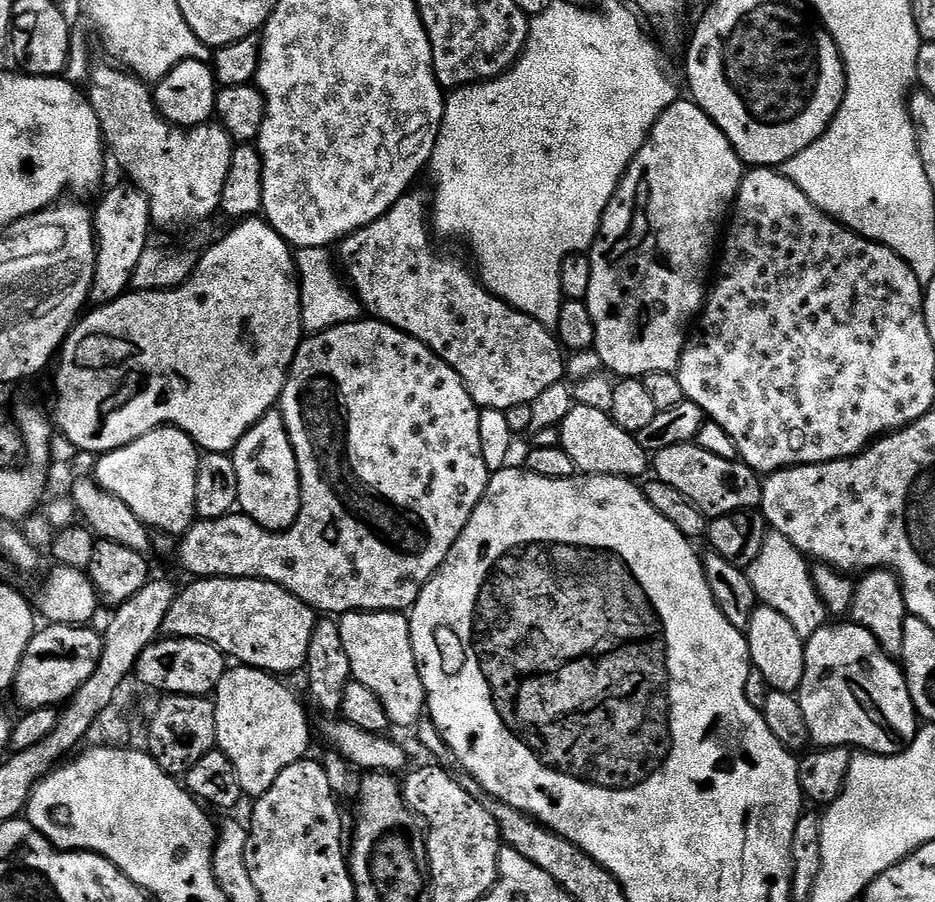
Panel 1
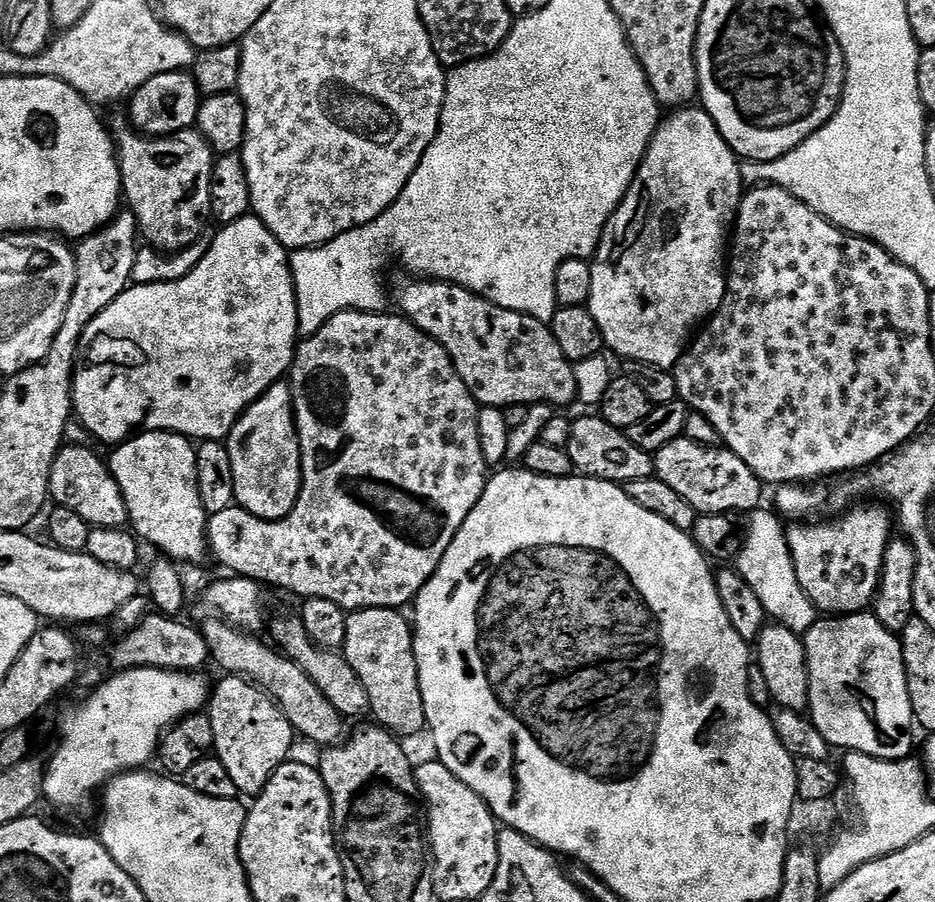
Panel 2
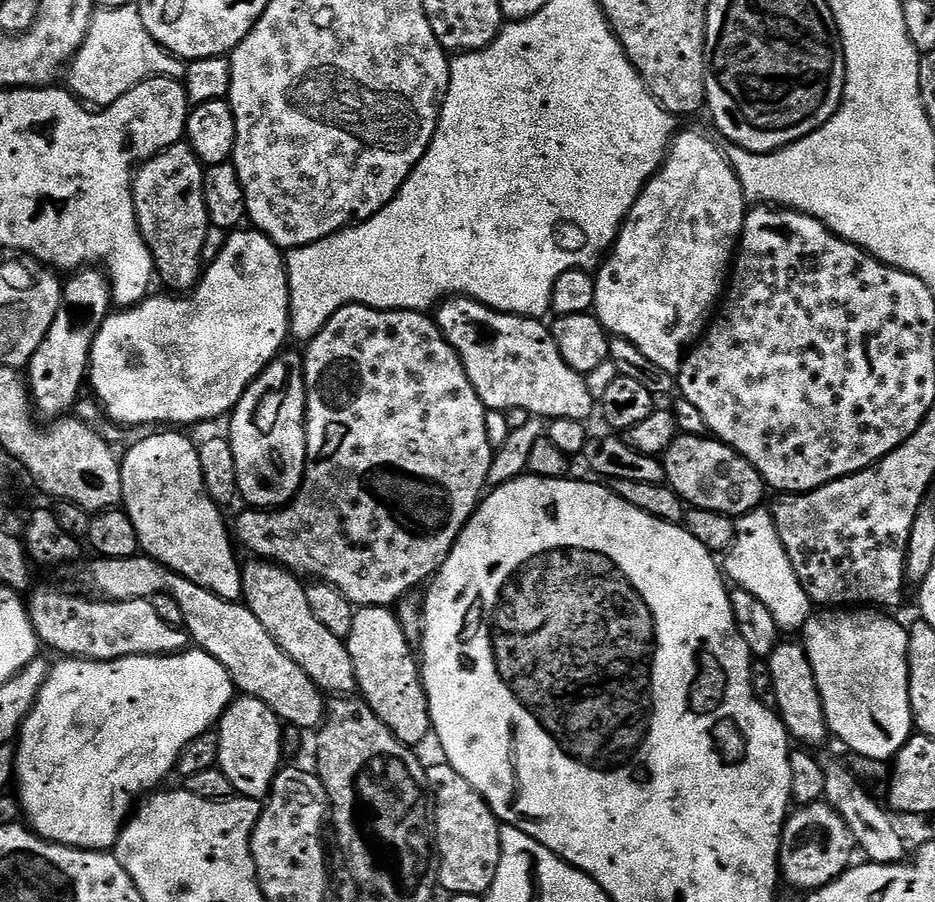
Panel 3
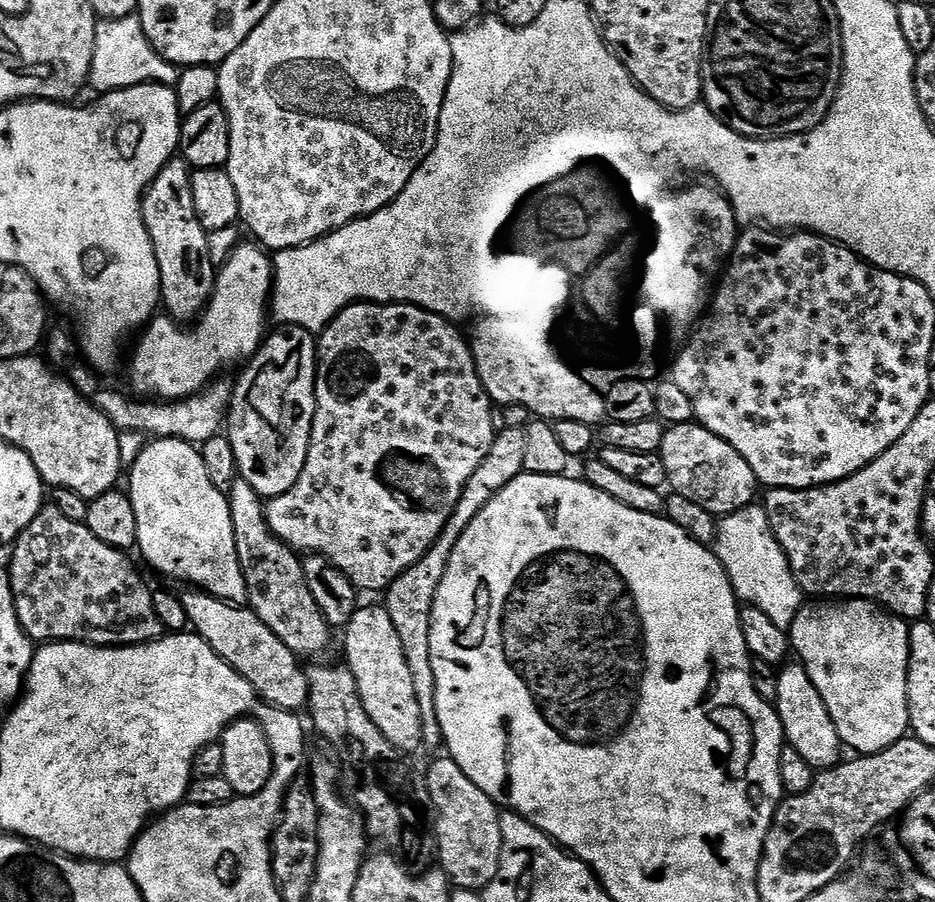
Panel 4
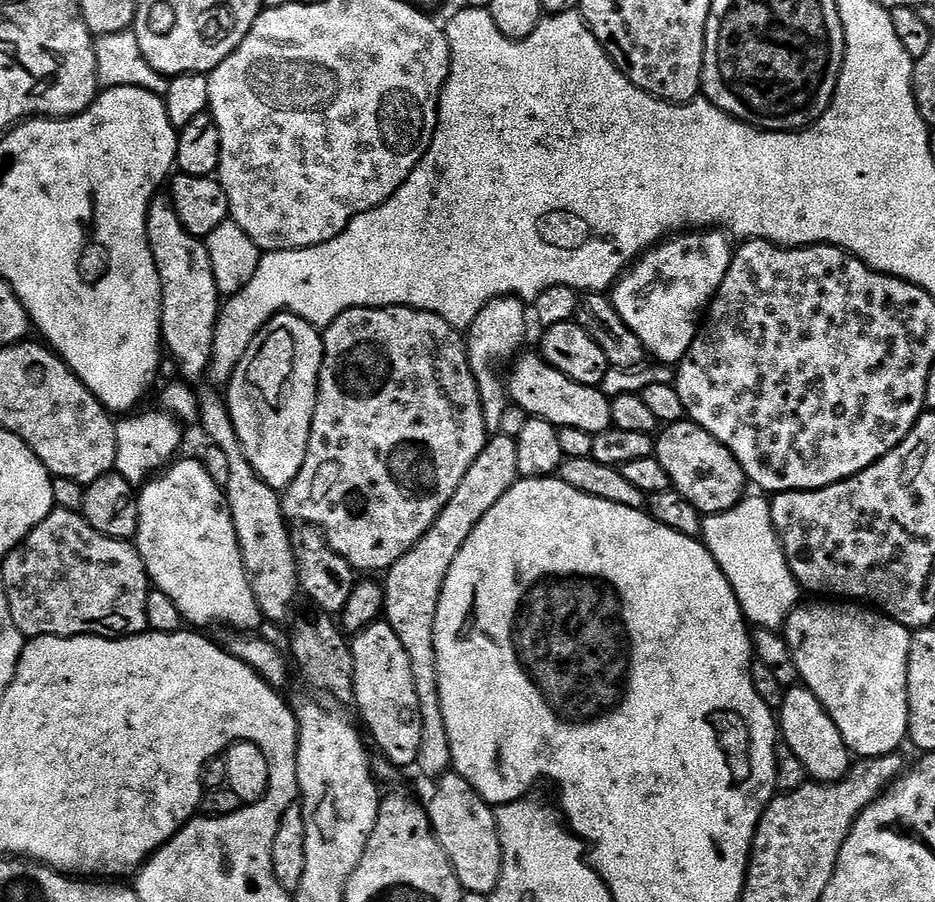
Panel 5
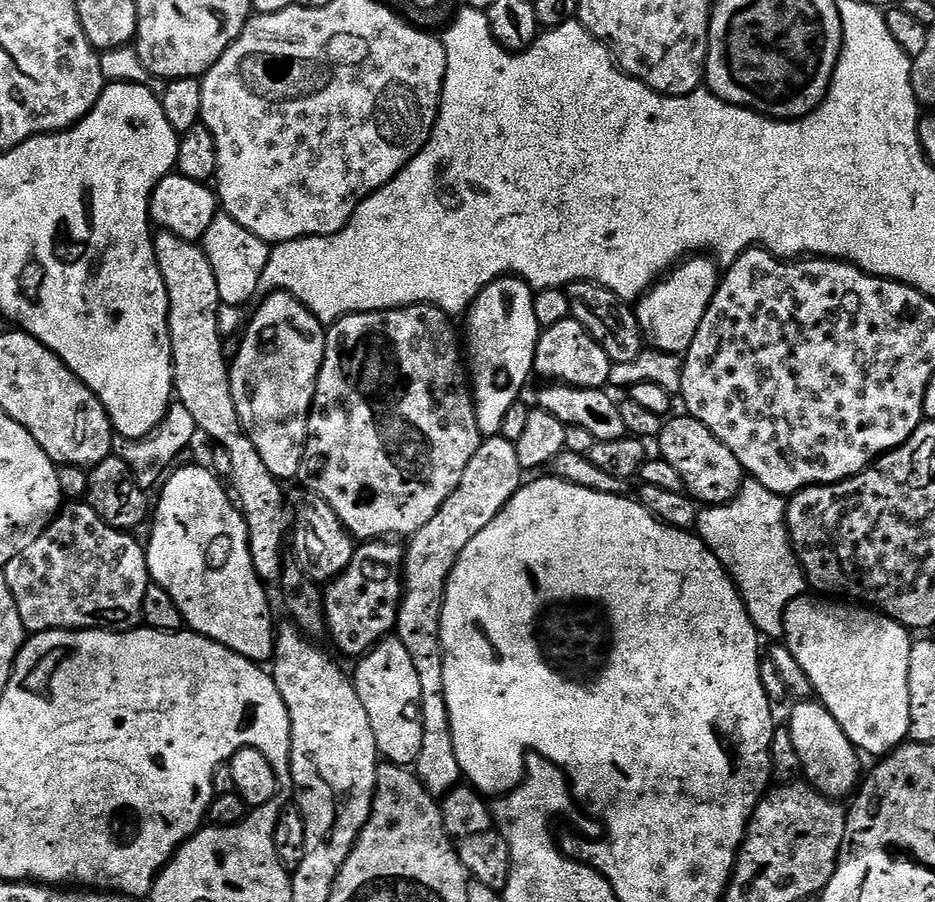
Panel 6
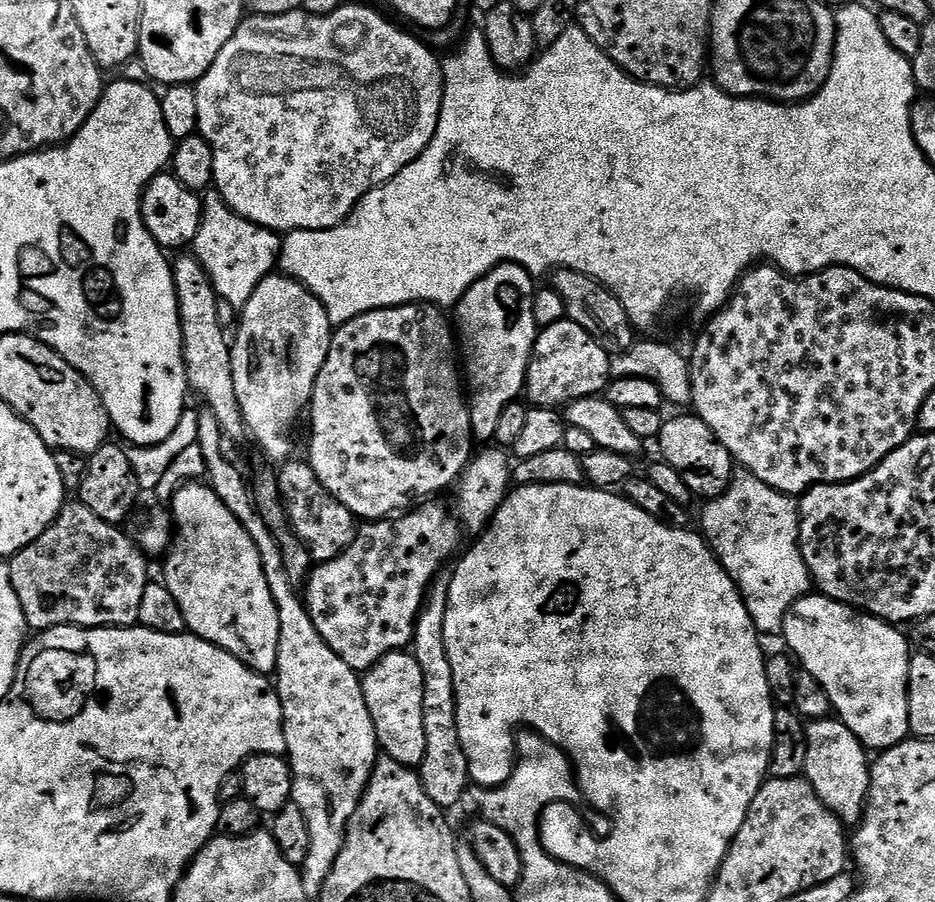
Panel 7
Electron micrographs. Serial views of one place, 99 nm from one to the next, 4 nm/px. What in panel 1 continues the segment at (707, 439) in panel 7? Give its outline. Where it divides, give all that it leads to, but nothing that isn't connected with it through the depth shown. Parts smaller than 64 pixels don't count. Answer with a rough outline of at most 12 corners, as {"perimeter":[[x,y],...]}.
{"perimeter":[[694,442],[655,453],[655,479],[709,518],[752,510],[761,477]]}

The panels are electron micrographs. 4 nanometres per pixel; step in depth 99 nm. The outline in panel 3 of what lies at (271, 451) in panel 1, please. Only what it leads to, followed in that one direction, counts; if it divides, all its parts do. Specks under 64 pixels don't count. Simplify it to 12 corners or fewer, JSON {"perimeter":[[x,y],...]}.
{"perimeter":[[285,350],[226,431],[239,495],[296,497],[308,463],[304,358]]}

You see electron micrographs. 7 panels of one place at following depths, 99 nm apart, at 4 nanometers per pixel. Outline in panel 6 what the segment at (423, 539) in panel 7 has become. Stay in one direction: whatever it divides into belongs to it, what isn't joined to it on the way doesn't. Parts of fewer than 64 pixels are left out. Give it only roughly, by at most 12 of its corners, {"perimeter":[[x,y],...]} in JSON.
{"perimeter":[[361,543],[324,588],[328,636],[351,658],[395,633],[405,549]]}

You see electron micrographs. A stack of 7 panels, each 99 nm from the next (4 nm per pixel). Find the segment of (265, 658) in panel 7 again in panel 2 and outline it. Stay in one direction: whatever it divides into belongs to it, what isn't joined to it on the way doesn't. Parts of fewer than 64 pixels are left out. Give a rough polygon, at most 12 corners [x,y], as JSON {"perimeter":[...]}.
{"perimeter":[[141,432],[110,459],[135,535],[181,565],[210,552],[193,441]]}

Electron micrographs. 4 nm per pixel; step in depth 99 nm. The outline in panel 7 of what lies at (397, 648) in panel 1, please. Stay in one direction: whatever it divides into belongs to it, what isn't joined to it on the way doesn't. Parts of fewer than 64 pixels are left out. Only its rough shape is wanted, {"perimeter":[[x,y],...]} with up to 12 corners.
{"perimeter":[[411,651],[363,673],[379,751],[426,758],[422,666]]}

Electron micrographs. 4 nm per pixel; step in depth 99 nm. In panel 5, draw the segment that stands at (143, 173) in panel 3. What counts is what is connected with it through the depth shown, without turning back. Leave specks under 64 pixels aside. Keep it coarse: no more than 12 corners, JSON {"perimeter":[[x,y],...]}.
{"perimeter":[[157,195],[146,230],[163,347],[209,375],[222,297],[208,245]]}

